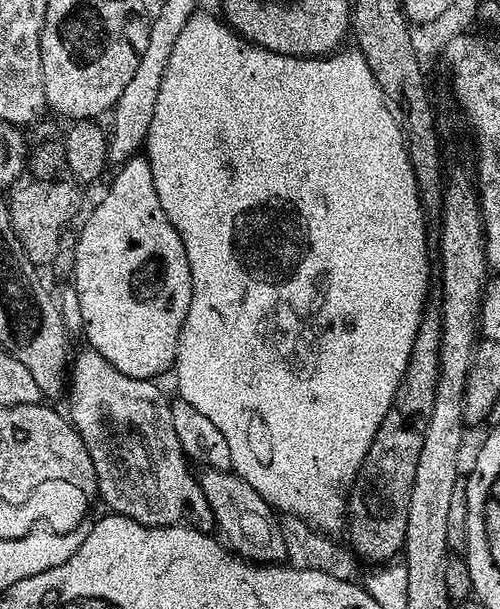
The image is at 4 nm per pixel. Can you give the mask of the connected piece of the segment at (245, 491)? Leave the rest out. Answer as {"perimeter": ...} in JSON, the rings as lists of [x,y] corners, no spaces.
{"perimeter":[[[204,468],[200,472],[199,482],[203,489],[203,497],[207,497],[207,503],[213,514],[213,523],[222,531],[224,542],[242,559],[248,559],[250,563],[281,563],[286,560],[286,547],[283,539],[282,520],[272,505],[263,501],[243,477],[230,469]]]}

